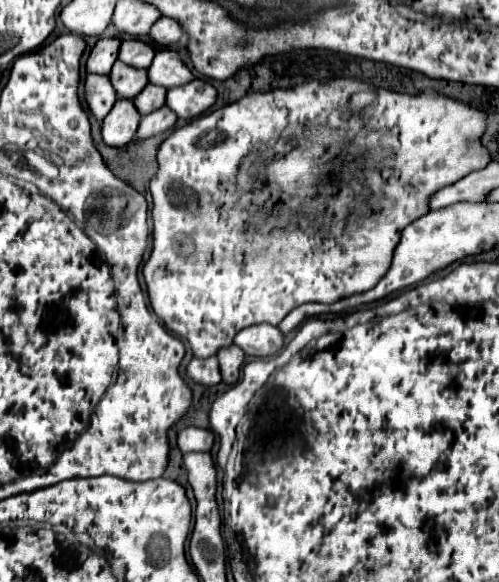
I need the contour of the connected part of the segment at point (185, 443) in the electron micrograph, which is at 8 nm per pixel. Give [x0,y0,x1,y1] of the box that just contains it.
[178,426,214,454]

